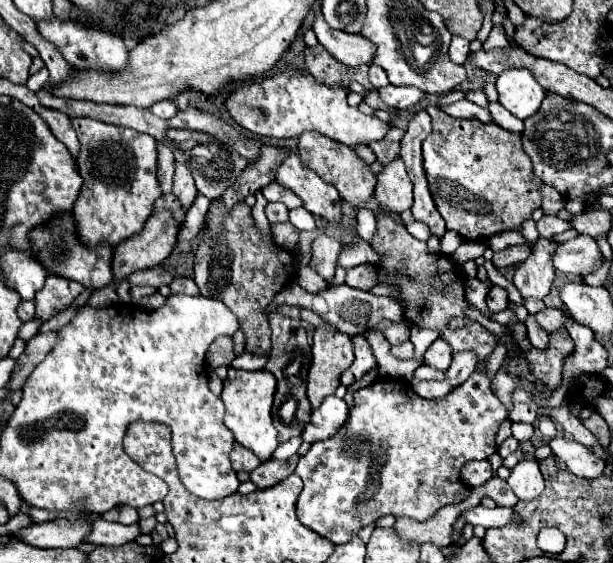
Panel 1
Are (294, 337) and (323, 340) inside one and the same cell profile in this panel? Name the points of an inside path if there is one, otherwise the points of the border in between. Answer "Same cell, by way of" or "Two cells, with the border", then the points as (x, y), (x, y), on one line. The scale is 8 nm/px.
Two cells, with the border (311, 346), (312, 363), (309, 371), (309, 380), (307, 381), (307, 397), (313, 409)

